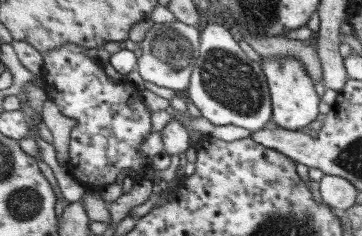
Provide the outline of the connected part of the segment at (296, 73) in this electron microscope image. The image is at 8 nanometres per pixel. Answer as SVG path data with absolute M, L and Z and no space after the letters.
M283 57L283 59L261 58L262 68L266 73L270 92L272 93L273 119L279 128L291 131L305 131L307 125L311 125L319 117L319 105L321 98L314 87L314 78L307 73L307 65L303 65L301 59L295 57Z

